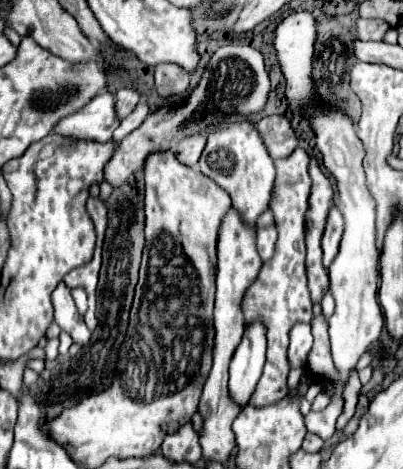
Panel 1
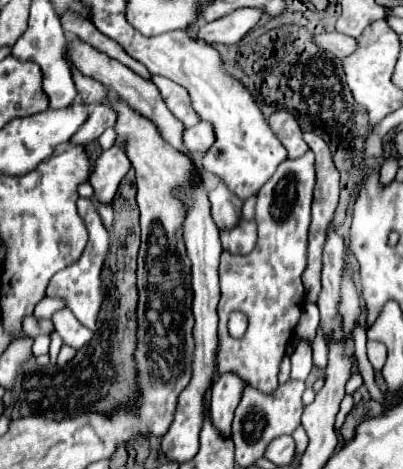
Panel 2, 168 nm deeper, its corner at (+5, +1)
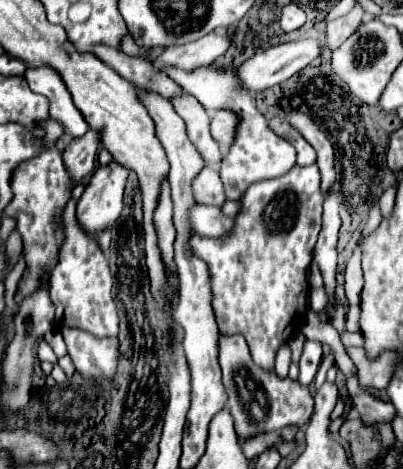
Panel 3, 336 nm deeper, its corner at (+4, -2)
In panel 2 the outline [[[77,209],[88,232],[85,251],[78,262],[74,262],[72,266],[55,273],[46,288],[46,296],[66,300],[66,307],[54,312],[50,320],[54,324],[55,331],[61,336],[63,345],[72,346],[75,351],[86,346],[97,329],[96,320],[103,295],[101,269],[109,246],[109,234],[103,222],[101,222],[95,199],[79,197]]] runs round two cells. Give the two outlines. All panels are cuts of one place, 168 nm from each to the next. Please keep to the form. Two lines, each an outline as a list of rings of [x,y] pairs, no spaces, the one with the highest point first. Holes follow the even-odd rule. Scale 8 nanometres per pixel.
[[[79,197],[77,199],[77,209],[88,232],[88,242],[85,246],[85,251],[78,262],[74,262],[72,266],[64,268],[64,270],[55,273],[51,277],[51,281],[46,288],[46,296],[65,299],[66,308],[73,312],[77,320],[80,320],[86,328],[96,331],[96,320],[103,295],[101,269],[109,246],[109,234],[103,222],[101,222],[95,199]]]
[[[69,308],[57,310],[50,320],[54,324],[55,331],[61,336],[63,345],[72,346],[75,351],[86,346],[94,336],[94,331],[77,320]]]

